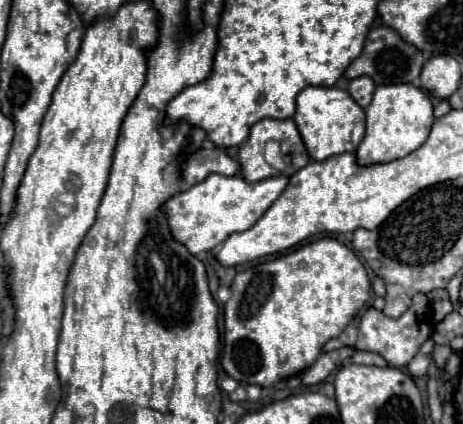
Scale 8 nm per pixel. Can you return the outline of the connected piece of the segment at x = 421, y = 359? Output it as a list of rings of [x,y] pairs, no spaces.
[[[426,339],[426,343],[420,347],[420,351],[416,353],[416,357],[408,365],[410,375],[414,375],[414,377],[426,375],[428,365],[430,365],[430,359],[432,359],[432,351],[434,351],[434,341],[432,339]]]

